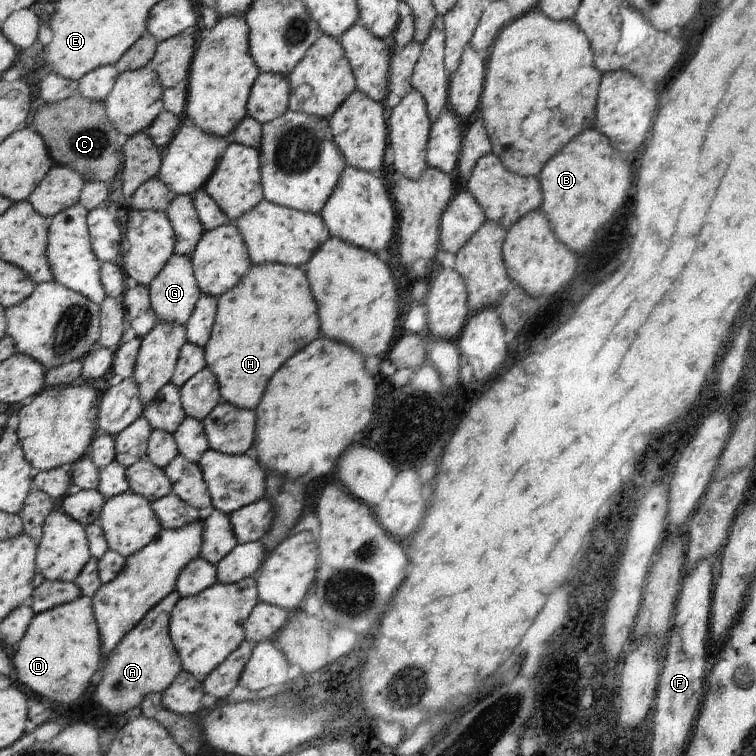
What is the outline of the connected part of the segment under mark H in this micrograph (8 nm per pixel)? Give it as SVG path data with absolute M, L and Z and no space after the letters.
M283 263L251 265L247 274L231 292L218 297L217 322L206 349L208 367L217 375L222 402L255 411L262 402L273 374L299 350L319 338L321 322L319 308L311 292L311 284L304 268Z

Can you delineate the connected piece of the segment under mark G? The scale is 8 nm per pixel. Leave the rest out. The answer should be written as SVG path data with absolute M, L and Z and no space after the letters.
M175 252L165 268L150 282L149 286L152 305L159 320L179 323L185 327L203 293L194 273L191 255Z

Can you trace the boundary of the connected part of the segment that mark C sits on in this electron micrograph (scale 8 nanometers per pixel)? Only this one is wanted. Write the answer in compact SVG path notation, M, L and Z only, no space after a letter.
M51 71L39 83L39 106L32 117L36 131L42 134L51 156L59 165L82 173L87 181L110 184L119 172L121 156L130 139L111 122L104 101L89 100L79 91L80 81L69 80Z

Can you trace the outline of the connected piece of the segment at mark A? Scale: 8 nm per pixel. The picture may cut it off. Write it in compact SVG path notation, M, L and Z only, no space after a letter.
M177 591L156 604L145 618L130 630L106 658L102 666L102 677L94 690L94 700L113 716L142 706L147 695L165 692L182 671L182 657L179 656L170 635L170 624L174 608L181 600Z

